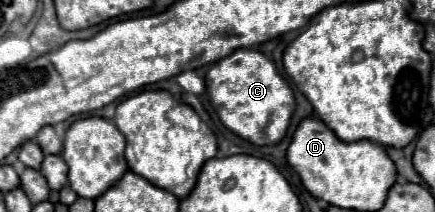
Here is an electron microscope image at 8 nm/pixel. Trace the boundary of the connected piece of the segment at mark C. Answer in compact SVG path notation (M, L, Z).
M238 48L230 56L212 64L204 82L218 118L240 138L262 146L278 144L286 136L294 114L294 94L288 82L276 72L276 66L262 52L254 48Z

